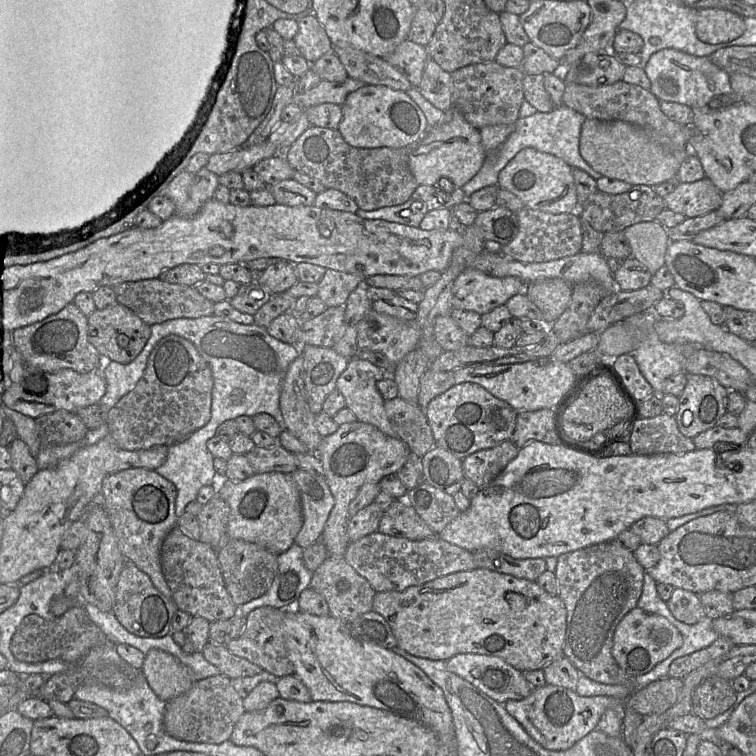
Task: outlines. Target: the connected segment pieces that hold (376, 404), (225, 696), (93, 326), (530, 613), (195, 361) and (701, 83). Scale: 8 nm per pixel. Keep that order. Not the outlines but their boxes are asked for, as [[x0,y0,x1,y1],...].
[[336,357,397,437],[163,674,245,744],[87,303,151,364],[373,568,567,672],[107,335,213,450],[644,48,732,109]]

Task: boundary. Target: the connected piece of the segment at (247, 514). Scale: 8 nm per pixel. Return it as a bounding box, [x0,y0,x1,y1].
[217,472,303,555]

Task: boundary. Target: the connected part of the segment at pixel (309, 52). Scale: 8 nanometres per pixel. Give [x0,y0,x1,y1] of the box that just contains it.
[293,15,333,65]

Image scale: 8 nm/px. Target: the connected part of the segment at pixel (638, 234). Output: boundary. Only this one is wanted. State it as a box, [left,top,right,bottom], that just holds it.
[623,222,671,275]

